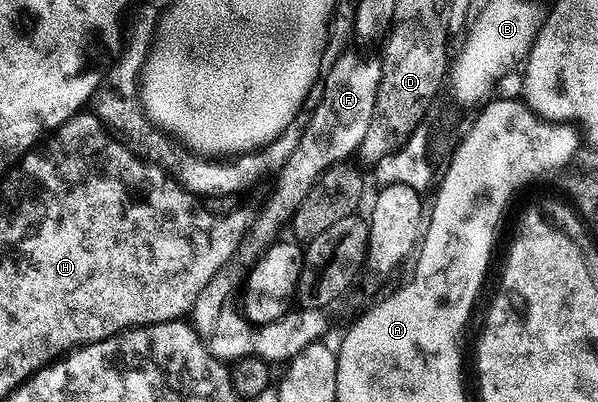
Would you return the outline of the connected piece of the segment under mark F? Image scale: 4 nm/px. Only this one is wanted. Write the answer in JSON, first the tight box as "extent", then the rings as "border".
{"extent":[235,52,383,261],"border":[[[344,52],[332,65],[327,65],[322,80],[324,93],[312,112],[312,117],[304,124],[290,158],[275,175],[276,186],[272,190],[264,209],[258,212],[252,223],[252,229],[244,239],[235,259],[255,261],[256,257],[281,235],[280,227],[291,221],[292,215],[302,206],[302,198],[310,194],[314,182],[330,166],[345,163],[360,150],[362,138],[366,138],[366,129],[374,115],[374,102],[378,98],[378,86],[382,78],[383,63],[372,56],[363,56],[360,52]]]}

